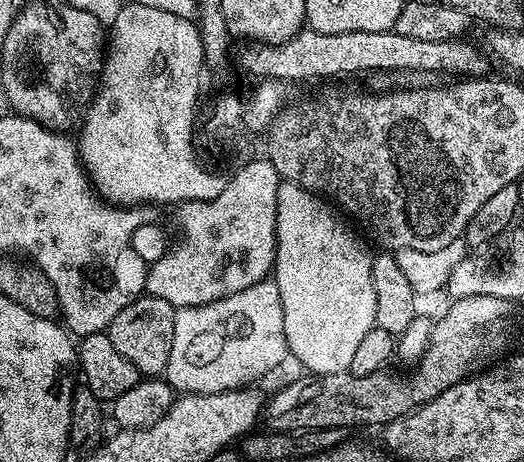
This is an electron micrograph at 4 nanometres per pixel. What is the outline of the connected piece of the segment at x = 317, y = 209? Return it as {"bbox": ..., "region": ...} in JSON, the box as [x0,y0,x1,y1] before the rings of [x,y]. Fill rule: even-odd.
{"bbox":[271,182,375,376],"region":[[[288,182],[279,186],[275,214],[277,249],[271,278],[279,286],[279,302],[283,302],[283,330],[289,356],[297,359],[306,373],[315,376],[348,372],[360,340],[375,326],[375,286],[371,286],[373,256],[340,218],[334,205],[318,193]]]}

